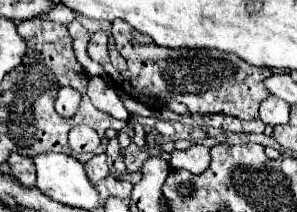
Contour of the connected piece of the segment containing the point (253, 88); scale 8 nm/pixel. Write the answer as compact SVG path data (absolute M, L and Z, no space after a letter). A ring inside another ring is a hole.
M116 19L112 23L112 37L116 41L118 53L126 59L128 69L122 73L124 85L121 88L150 109L164 109L170 101L180 101L188 105L190 113L232 115L238 119L256 119L260 103L270 95L264 87L264 79L272 75L268 67L254 67L238 59L238 55L226 55L222 51L174 51L168 47L158 47L148 35L134 31L126 21Z

